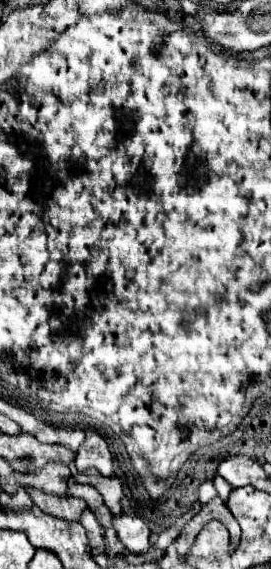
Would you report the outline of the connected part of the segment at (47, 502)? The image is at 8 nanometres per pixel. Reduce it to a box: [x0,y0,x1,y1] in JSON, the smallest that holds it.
[23,488,87,522]

